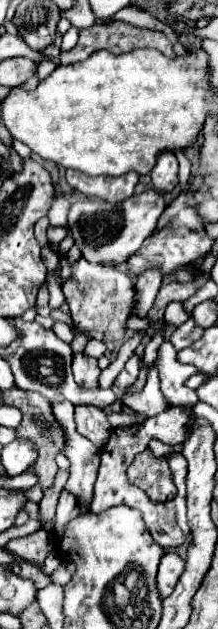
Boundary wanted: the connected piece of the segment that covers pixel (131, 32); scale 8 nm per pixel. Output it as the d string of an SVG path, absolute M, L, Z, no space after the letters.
M115 21L111 25L91 25L87 29L79 31L79 43L71 51L61 51L59 61L61 63L77 63L83 61L87 55L93 51L105 49L111 53L123 53L123 51L133 51L139 47L147 49L157 49L165 57L175 59L175 51L171 41L161 33L161 31L151 31L151 29L141 29L125 21Z

